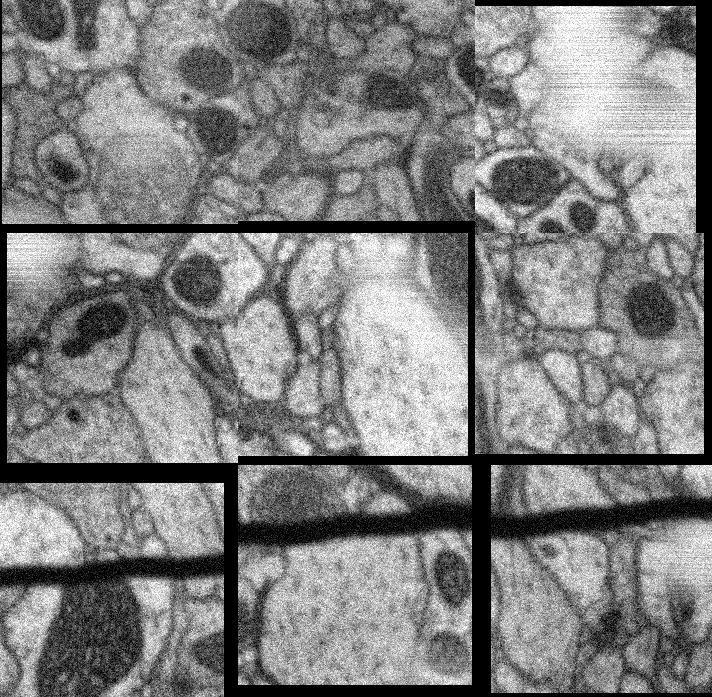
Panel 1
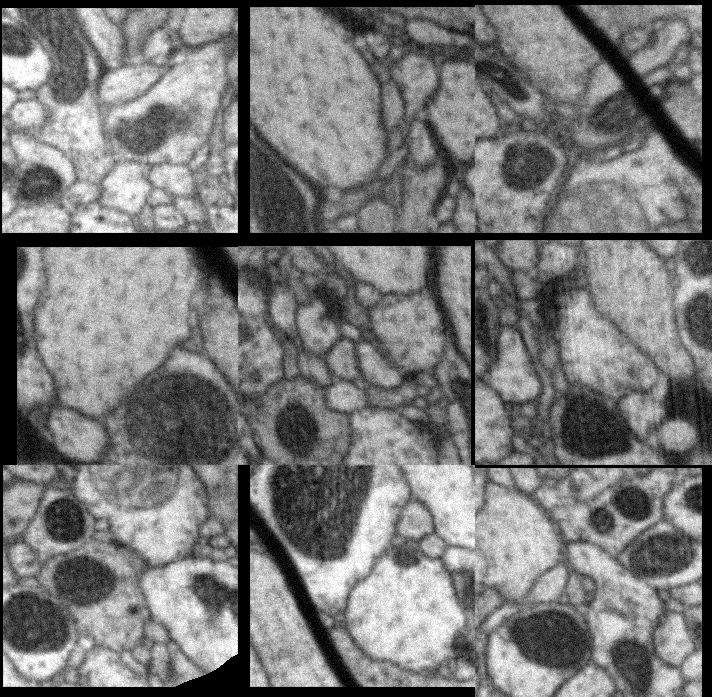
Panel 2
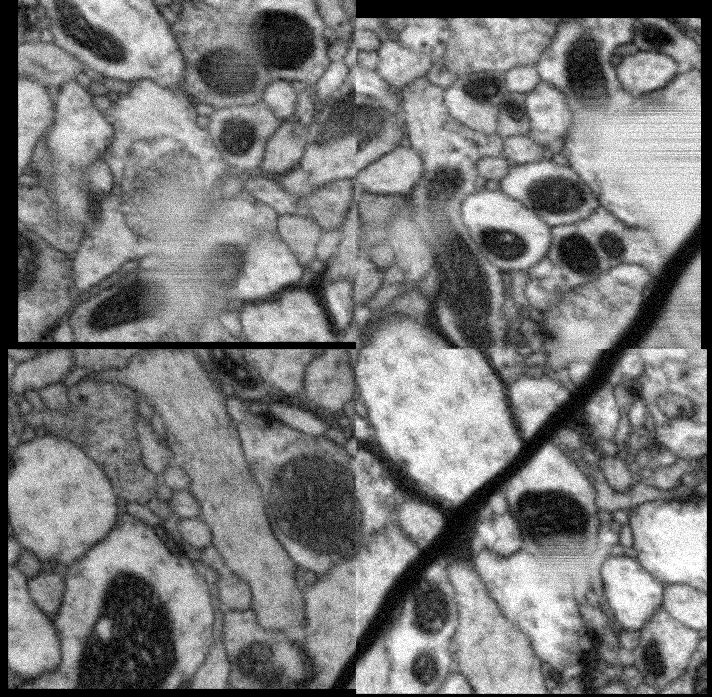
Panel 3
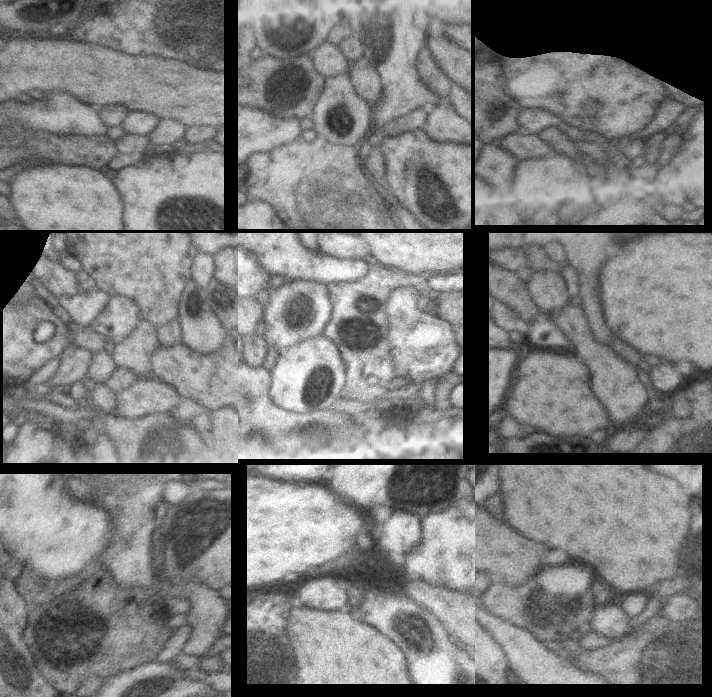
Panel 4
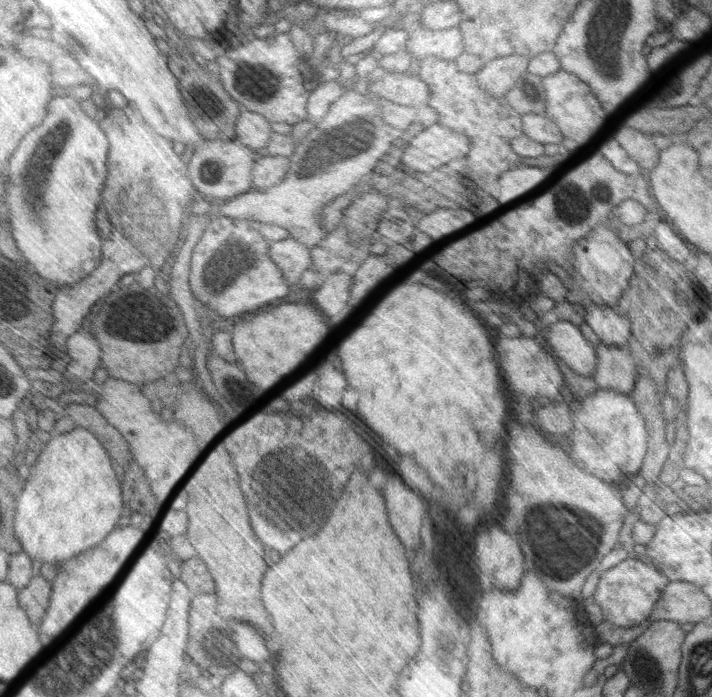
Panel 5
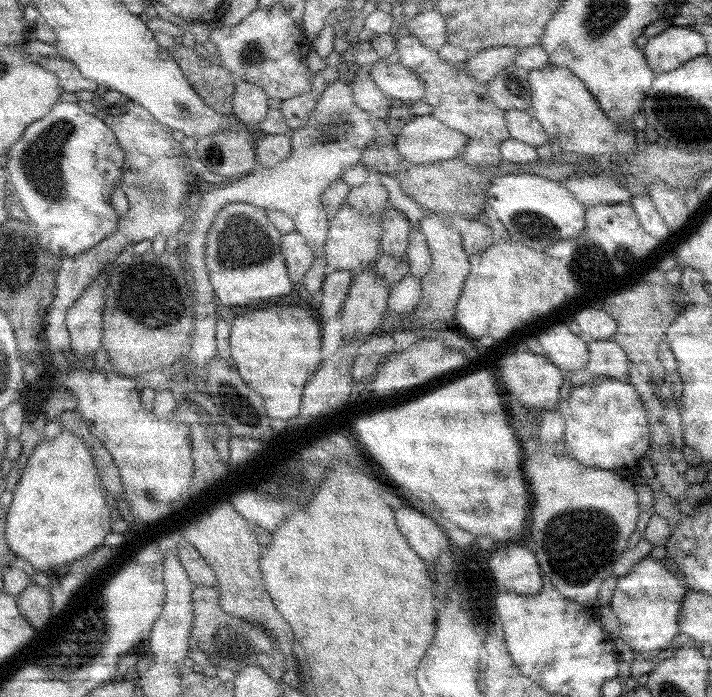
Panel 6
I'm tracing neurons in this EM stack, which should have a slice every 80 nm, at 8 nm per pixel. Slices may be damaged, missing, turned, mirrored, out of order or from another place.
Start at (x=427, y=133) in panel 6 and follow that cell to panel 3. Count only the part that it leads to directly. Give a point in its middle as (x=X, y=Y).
(x=394, y=175)

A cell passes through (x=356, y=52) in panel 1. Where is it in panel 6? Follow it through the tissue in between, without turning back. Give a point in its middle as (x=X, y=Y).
(x=399, y=82)

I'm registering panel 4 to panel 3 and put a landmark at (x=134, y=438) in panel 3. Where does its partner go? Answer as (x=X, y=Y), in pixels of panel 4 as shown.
(x=55, y=127)

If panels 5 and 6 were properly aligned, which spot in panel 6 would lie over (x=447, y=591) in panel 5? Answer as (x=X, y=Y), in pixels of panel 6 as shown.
(x=463, y=586)

